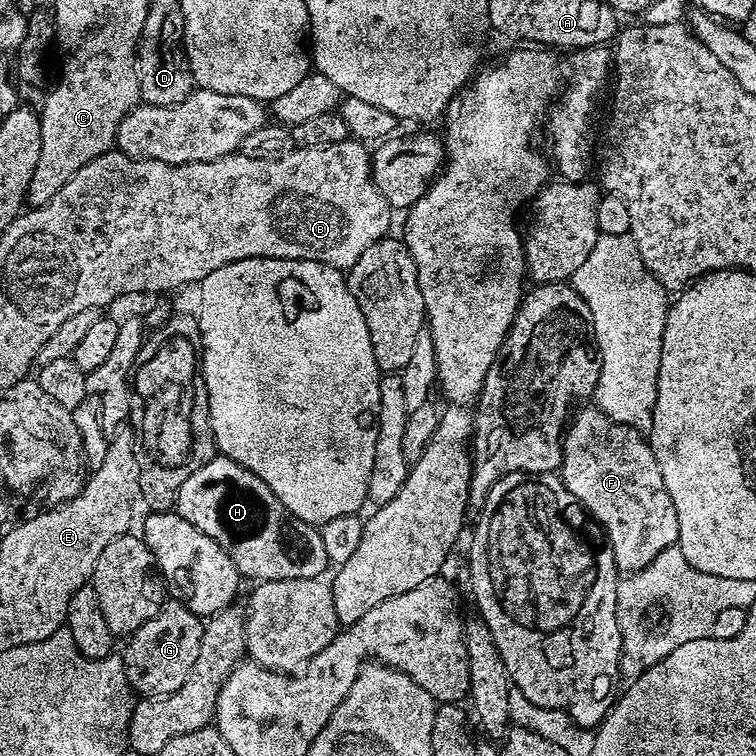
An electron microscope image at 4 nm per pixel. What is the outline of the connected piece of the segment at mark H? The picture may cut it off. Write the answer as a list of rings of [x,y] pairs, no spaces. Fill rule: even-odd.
[[[217,454],[210,462],[206,462],[186,482],[182,482],[182,490],[178,490],[174,510],[190,526],[198,526],[202,534],[210,534],[226,554],[230,554],[230,562],[240,571],[241,577],[252,579],[252,582],[261,580],[285,580],[286,578],[310,578],[311,580],[323,577],[324,571],[330,568],[326,558],[326,546],[322,546],[320,529],[315,524],[302,522],[297,516],[283,511],[270,486],[258,478],[246,466],[231,460],[229,456]]]

